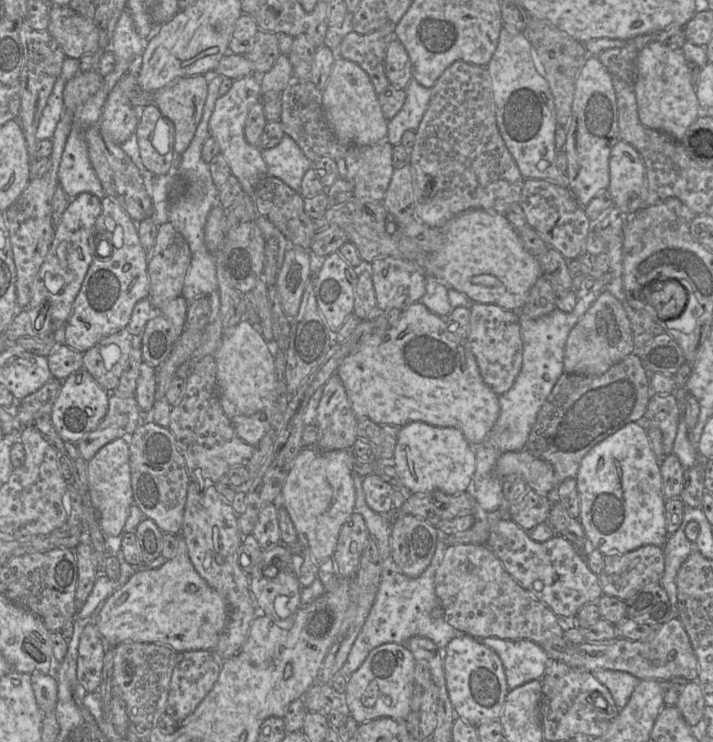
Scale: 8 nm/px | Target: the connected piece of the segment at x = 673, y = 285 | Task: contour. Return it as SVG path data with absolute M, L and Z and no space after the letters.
M674 279L655 281L640 290L640 300L651 305L662 320L677 317L687 302L687 292Z

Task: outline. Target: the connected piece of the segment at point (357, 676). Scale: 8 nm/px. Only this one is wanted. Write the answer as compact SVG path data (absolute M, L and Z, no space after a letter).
M385 643L374 648L347 679L343 695L349 714L358 724L381 717L404 720L411 711L416 660L405 644Z

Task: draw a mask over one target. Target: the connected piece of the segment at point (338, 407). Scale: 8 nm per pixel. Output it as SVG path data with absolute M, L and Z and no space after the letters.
M334 373L323 386L317 407L318 427L316 447L320 450L352 450L357 436L357 418L352 410L345 387Z

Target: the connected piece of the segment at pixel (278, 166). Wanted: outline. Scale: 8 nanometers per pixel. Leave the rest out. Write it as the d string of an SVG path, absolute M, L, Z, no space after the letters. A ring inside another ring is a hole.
M287 134L273 148L263 149L262 157L268 168L268 175L282 180L300 193L304 174L313 167L298 144Z

